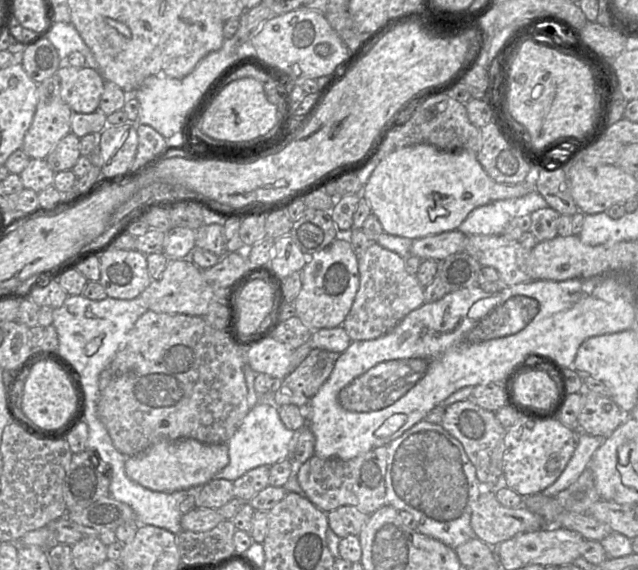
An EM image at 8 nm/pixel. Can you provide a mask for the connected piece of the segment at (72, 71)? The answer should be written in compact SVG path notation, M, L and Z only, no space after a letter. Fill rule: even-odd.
M62 63L56 75L61 97L74 113L98 110L105 80L93 64L74 67Z

